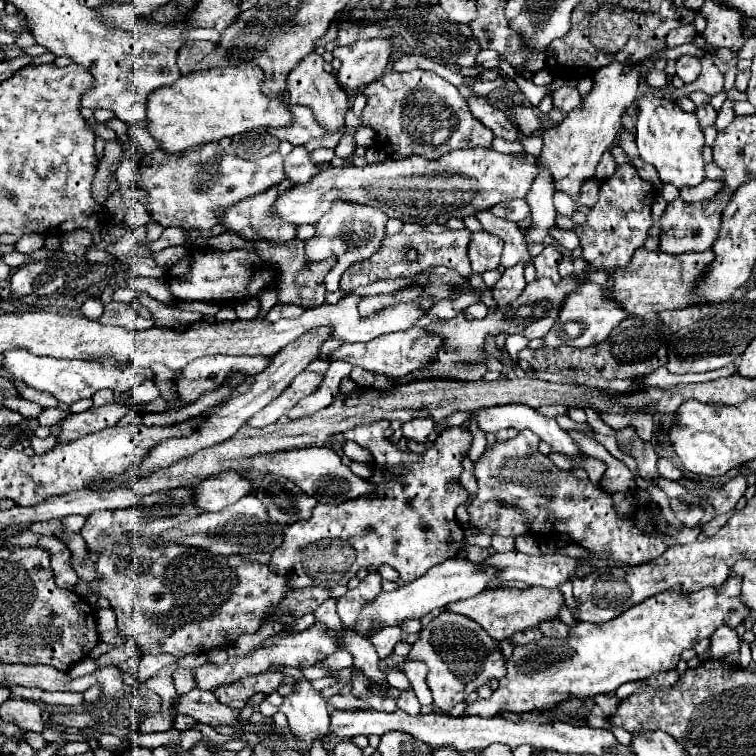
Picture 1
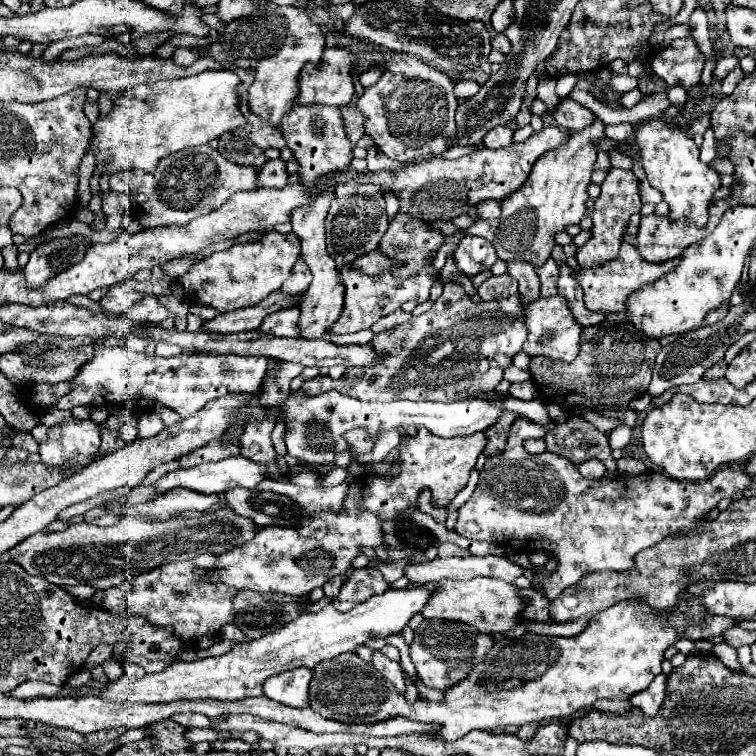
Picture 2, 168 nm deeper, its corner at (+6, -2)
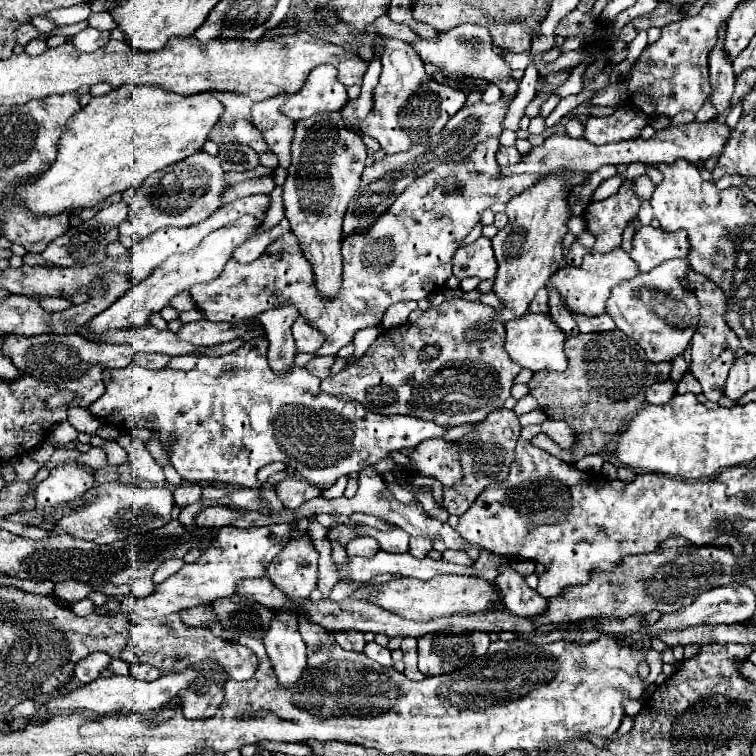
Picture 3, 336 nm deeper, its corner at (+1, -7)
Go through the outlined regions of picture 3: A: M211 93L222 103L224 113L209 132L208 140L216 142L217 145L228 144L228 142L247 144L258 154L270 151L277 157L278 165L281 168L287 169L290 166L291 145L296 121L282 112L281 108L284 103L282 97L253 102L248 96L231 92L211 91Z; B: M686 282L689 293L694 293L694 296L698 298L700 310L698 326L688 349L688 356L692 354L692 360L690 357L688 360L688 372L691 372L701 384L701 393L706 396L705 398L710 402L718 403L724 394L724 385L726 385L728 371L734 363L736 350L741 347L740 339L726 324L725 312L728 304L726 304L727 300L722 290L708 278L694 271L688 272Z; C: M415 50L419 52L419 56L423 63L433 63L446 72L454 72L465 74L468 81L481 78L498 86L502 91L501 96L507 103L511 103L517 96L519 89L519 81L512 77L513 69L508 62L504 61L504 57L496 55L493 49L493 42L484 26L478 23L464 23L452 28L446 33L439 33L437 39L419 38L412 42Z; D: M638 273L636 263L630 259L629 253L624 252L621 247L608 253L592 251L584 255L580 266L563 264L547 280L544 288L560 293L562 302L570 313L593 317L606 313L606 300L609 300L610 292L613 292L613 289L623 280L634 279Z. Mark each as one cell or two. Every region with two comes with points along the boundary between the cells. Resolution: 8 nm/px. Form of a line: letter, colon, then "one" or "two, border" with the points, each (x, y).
A: two, border (254, 102), (250, 109), (250, 118), (253, 125), (262, 135), (269, 150)
B: one
C: one
D: one

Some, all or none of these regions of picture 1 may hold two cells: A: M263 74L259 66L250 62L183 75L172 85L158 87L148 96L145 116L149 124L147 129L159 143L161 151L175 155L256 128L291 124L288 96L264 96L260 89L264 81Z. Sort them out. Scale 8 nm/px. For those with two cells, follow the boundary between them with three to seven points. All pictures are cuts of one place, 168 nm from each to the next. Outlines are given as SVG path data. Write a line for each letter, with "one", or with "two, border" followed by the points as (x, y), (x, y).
A: one

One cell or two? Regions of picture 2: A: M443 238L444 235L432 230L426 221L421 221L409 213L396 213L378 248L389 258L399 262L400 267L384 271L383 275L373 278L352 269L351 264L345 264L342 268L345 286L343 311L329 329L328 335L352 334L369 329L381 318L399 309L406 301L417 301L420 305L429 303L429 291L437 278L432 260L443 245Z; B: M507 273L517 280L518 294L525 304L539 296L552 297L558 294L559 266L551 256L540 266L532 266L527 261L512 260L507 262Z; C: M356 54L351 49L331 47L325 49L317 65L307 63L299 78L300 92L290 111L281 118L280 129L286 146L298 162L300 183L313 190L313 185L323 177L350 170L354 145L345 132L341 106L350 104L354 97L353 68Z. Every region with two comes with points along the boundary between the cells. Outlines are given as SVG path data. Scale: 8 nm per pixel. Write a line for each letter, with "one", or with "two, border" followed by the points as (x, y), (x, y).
A: one
B: two, border (534, 266), (534, 272), (539, 280), (540, 295)
C: two, border (294, 101), (298, 103), (336, 105), (340, 108)

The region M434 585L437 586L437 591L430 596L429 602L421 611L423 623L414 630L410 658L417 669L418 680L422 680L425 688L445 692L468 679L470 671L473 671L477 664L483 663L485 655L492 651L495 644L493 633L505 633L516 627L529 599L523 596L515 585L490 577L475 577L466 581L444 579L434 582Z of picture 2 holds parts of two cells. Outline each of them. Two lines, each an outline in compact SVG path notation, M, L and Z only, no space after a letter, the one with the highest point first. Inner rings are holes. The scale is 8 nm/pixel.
M475 577L466 581L444 579L434 582L434 585L437 586L437 591L430 596L429 602L421 611L424 618L466 623L491 636L493 633L505 633L516 627L521 621L521 612L529 601L515 585L490 577Z
M424 618L423 623L415 629L415 637L411 642L410 658L417 669L418 680L422 680L425 688L445 692L468 679L470 671L483 663L485 655L493 649L493 636L481 633L472 625L453 622L451 620Z

